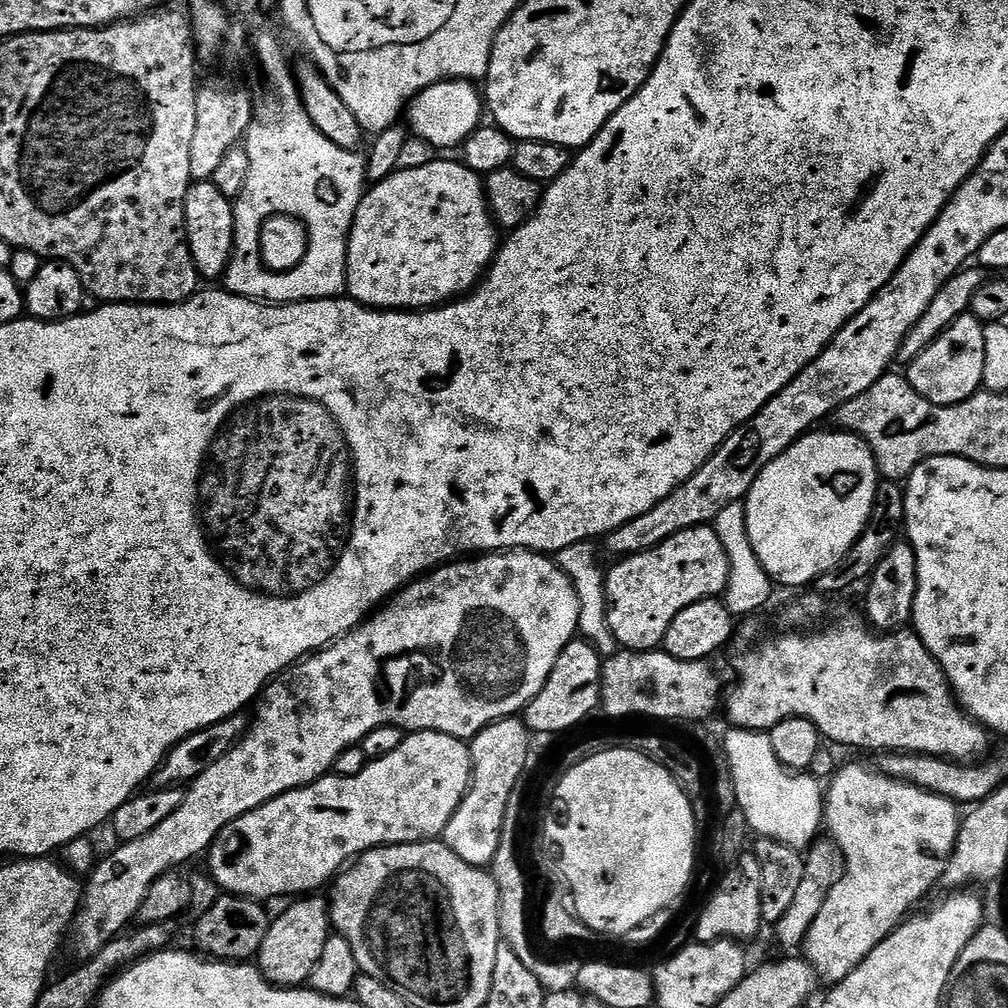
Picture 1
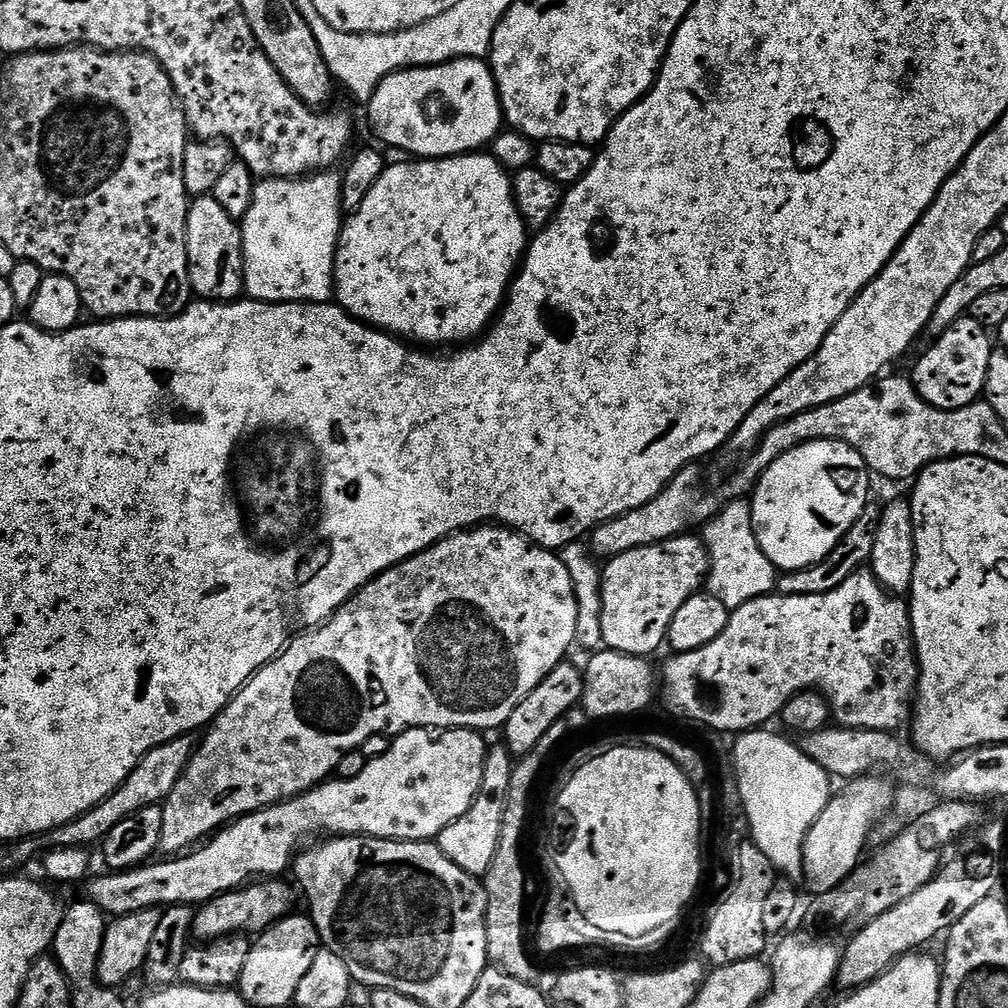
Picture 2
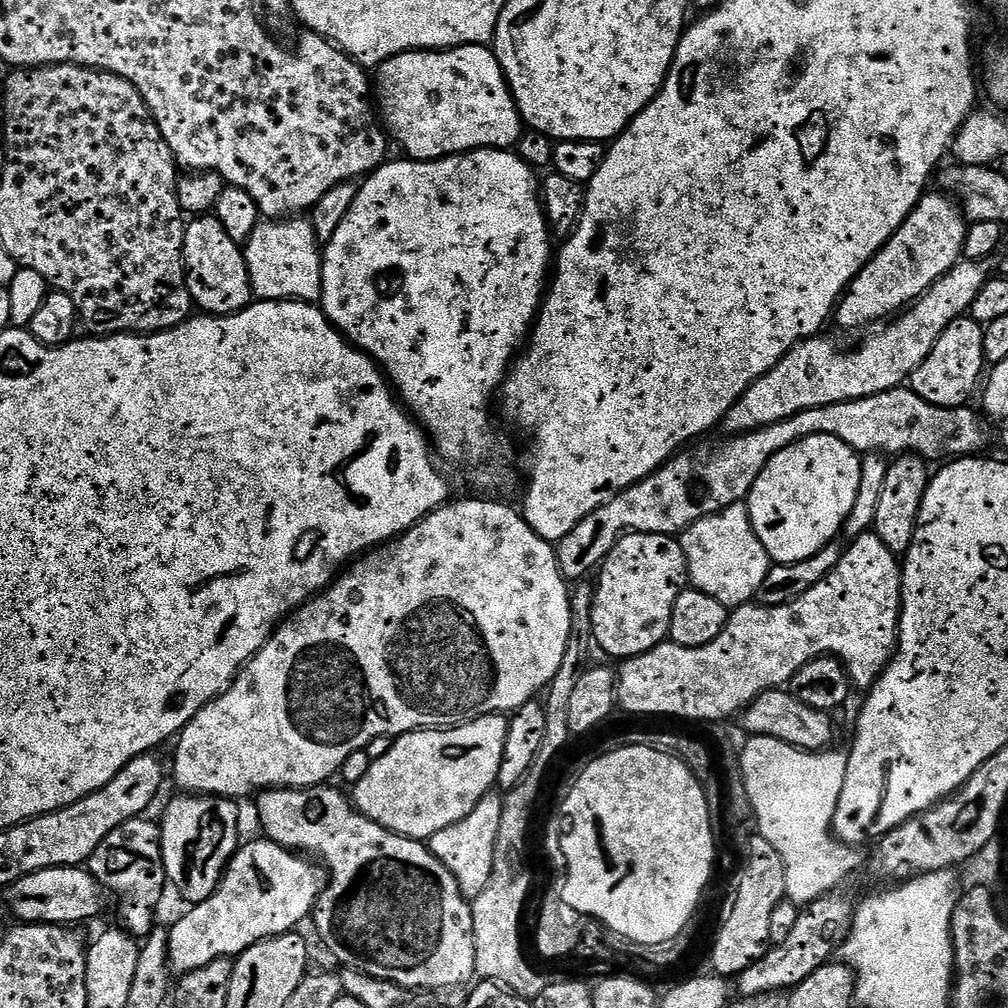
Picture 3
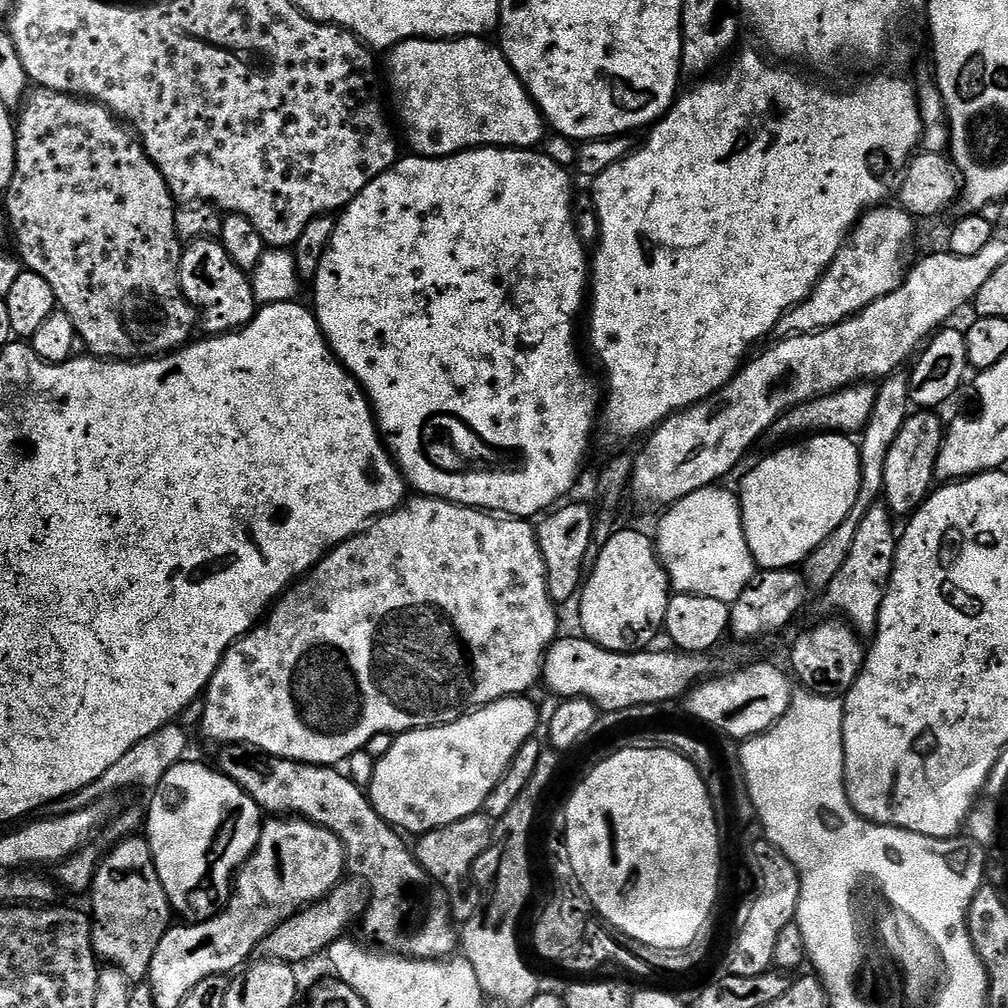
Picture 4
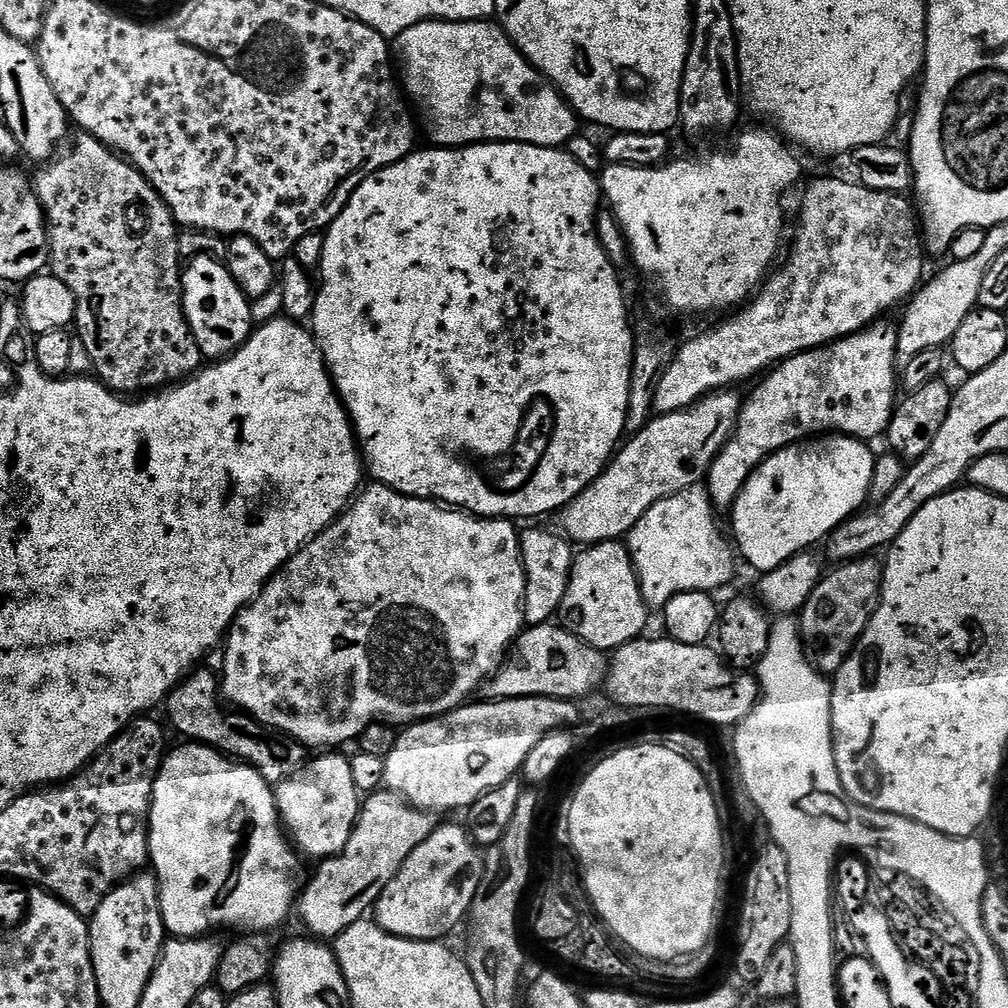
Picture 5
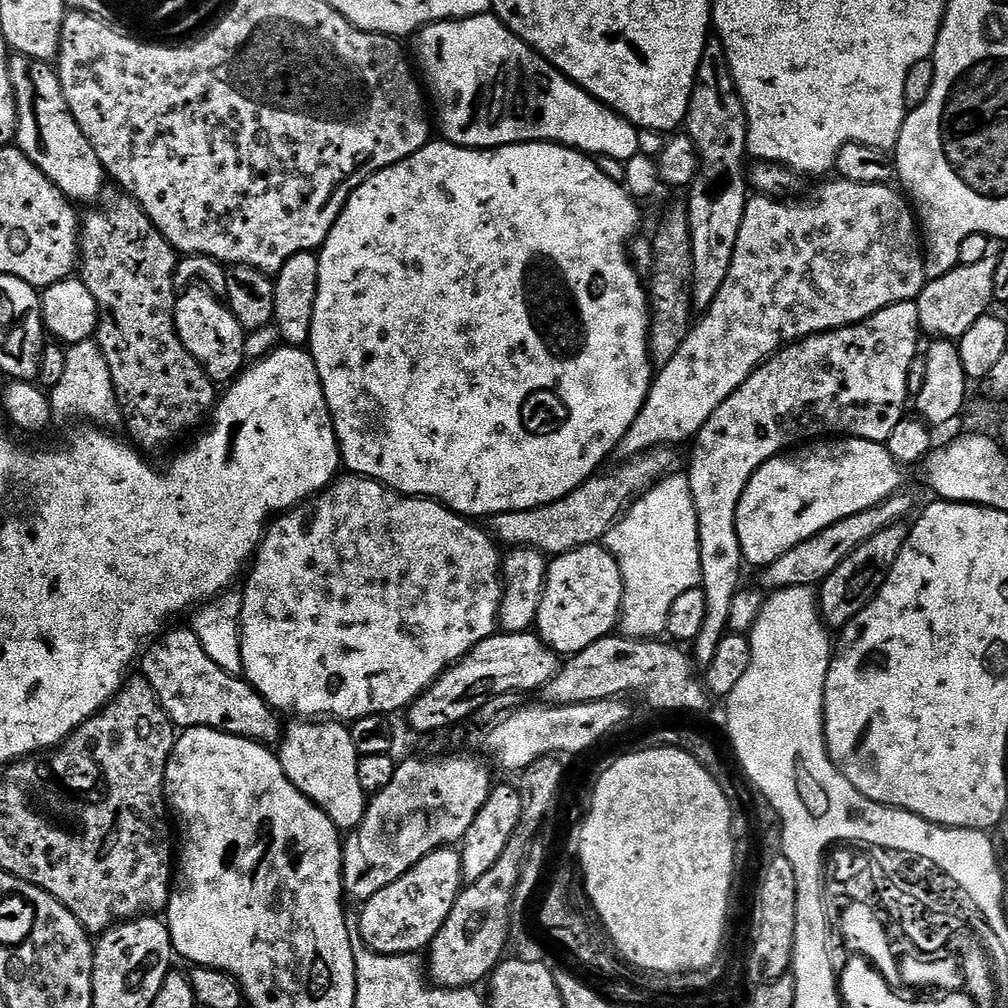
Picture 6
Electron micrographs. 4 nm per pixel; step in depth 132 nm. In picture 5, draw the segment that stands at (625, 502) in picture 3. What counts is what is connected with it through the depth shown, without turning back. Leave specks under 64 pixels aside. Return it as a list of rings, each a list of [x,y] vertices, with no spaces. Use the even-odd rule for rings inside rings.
[[[528,528],[520,532],[520,553],[526,574],[525,625],[549,623],[559,613],[562,598],[566,598],[566,586],[570,582],[574,559],[573,545],[559,531],[551,532],[548,528]]]

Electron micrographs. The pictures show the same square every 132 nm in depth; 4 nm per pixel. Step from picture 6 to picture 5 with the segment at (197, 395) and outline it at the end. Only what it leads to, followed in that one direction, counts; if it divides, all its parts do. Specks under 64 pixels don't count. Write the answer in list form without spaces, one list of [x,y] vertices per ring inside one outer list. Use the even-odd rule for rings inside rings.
[[[80,132],[77,137],[76,141],[73,139],[67,145],[69,148],[65,152],[63,149],[59,155],[47,161],[41,167],[44,169],[37,176],[34,176],[36,198],[42,206],[44,225],[48,228],[50,272],[51,275],[64,282],[70,290],[70,294],[74,296],[74,302],[76,303],[74,332],[82,342],[82,346],[86,346],[86,354],[90,354],[92,359],[92,372],[98,377],[100,383],[117,394],[151,394],[181,380],[187,380],[189,376],[195,376],[202,367],[200,347],[190,330],[188,319],[184,317],[184,305],[180,291],[182,259],[179,254],[178,225],[164,200],[152,189],[148,180],[133,164],[129,164],[120,153],[114,152],[102,142],[98,142],[89,132]]]

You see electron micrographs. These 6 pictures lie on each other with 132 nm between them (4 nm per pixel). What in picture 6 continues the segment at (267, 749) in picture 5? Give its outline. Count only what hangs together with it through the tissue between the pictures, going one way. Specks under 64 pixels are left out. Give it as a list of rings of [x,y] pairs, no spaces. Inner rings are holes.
[[[191,627],[174,628],[165,631],[142,656],[143,679],[154,690],[156,701],[173,725],[180,730],[213,728],[259,744],[279,745],[282,740],[281,717],[249,686],[247,680],[222,670],[222,666],[202,650],[202,642],[198,642]]]

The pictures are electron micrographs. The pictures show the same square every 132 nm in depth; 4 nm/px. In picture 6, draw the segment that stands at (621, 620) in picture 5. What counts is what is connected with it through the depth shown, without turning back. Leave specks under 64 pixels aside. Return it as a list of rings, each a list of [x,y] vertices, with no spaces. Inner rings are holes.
[[[599,543],[587,544],[549,559],[535,631],[540,641],[561,657],[577,656],[586,646],[617,631],[623,607],[624,583],[618,562]]]

